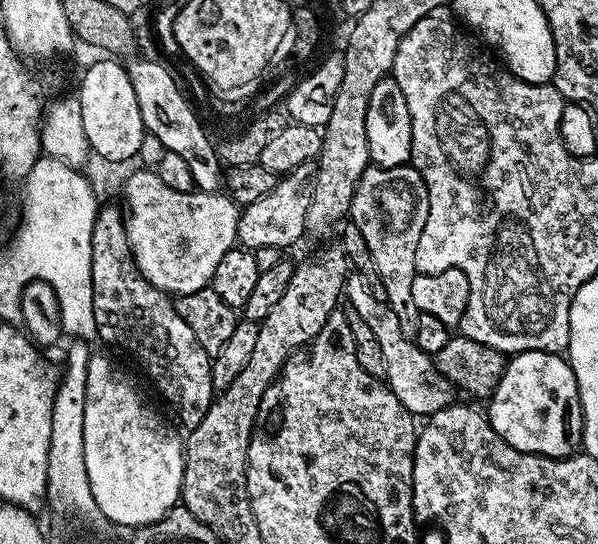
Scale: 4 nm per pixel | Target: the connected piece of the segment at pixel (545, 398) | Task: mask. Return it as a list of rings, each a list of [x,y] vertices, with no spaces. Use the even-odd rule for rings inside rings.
[[[526,350],[522,354],[515,354],[506,363],[506,371],[504,376],[498,381],[498,386],[494,389],[493,394],[488,399],[488,417],[490,427],[498,433],[504,441],[512,448],[516,448],[525,454],[542,454],[546,458],[569,458],[582,445],[582,405],[580,404],[580,396],[578,395],[578,385],[576,384],[576,376],[574,370],[570,366],[569,361],[562,354],[549,354],[543,350]]]

